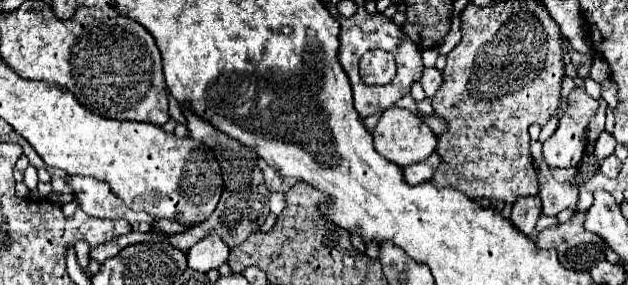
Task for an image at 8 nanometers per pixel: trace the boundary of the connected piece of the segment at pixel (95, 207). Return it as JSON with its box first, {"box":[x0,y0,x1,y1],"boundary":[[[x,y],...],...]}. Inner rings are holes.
{"box":[68,176,157,225],"boundary":[[[70,176],[68,184],[74,190],[74,196],[80,202],[80,208],[96,218],[124,218],[130,224],[134,222],[146,222],[152,225],[157,218],[144,211],[134,212],[124,202],[112,194],[110,186],[104,184],[104,180],[96,178],[82,178],[82,176]]]}

